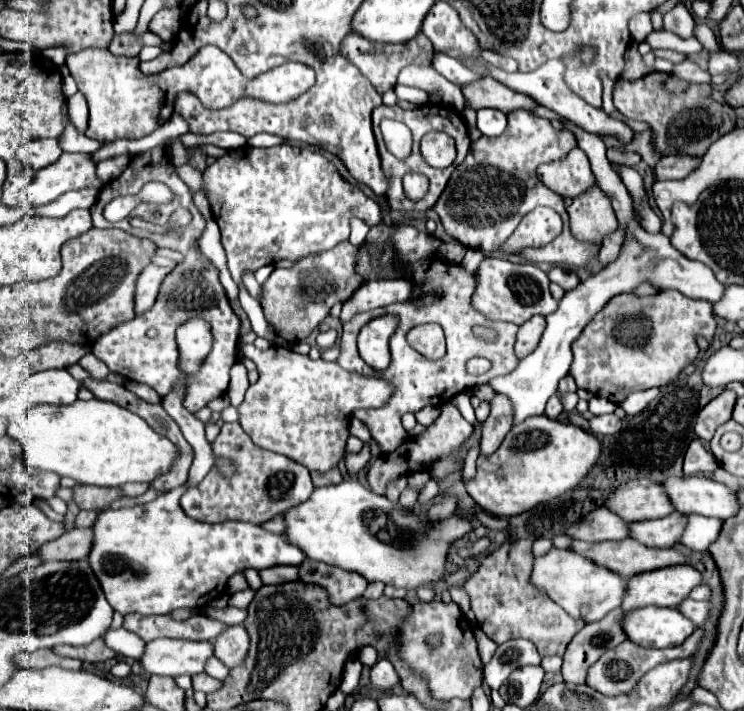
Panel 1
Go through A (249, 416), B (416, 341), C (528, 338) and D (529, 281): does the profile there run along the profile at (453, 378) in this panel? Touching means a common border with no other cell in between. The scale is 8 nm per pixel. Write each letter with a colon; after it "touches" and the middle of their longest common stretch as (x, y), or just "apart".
A: touches (370, 375)
B: touches (421, 353)
C: touches (514, 344)
D: touches (484, 313)

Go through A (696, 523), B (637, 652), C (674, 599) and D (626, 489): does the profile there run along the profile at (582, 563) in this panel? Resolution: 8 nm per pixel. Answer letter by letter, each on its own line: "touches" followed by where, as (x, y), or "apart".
A: apart
B: apart
C: touches (625, 593)
D: apart

